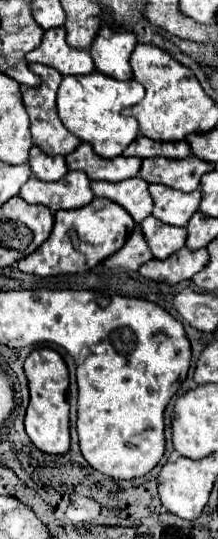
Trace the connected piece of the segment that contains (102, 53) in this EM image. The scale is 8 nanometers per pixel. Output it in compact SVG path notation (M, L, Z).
M101 25L97 39L89 47L95 69L115 77L119 81L129 81L133 77L129 57L137 45L137 39L129 31L111 31L109 25Z

